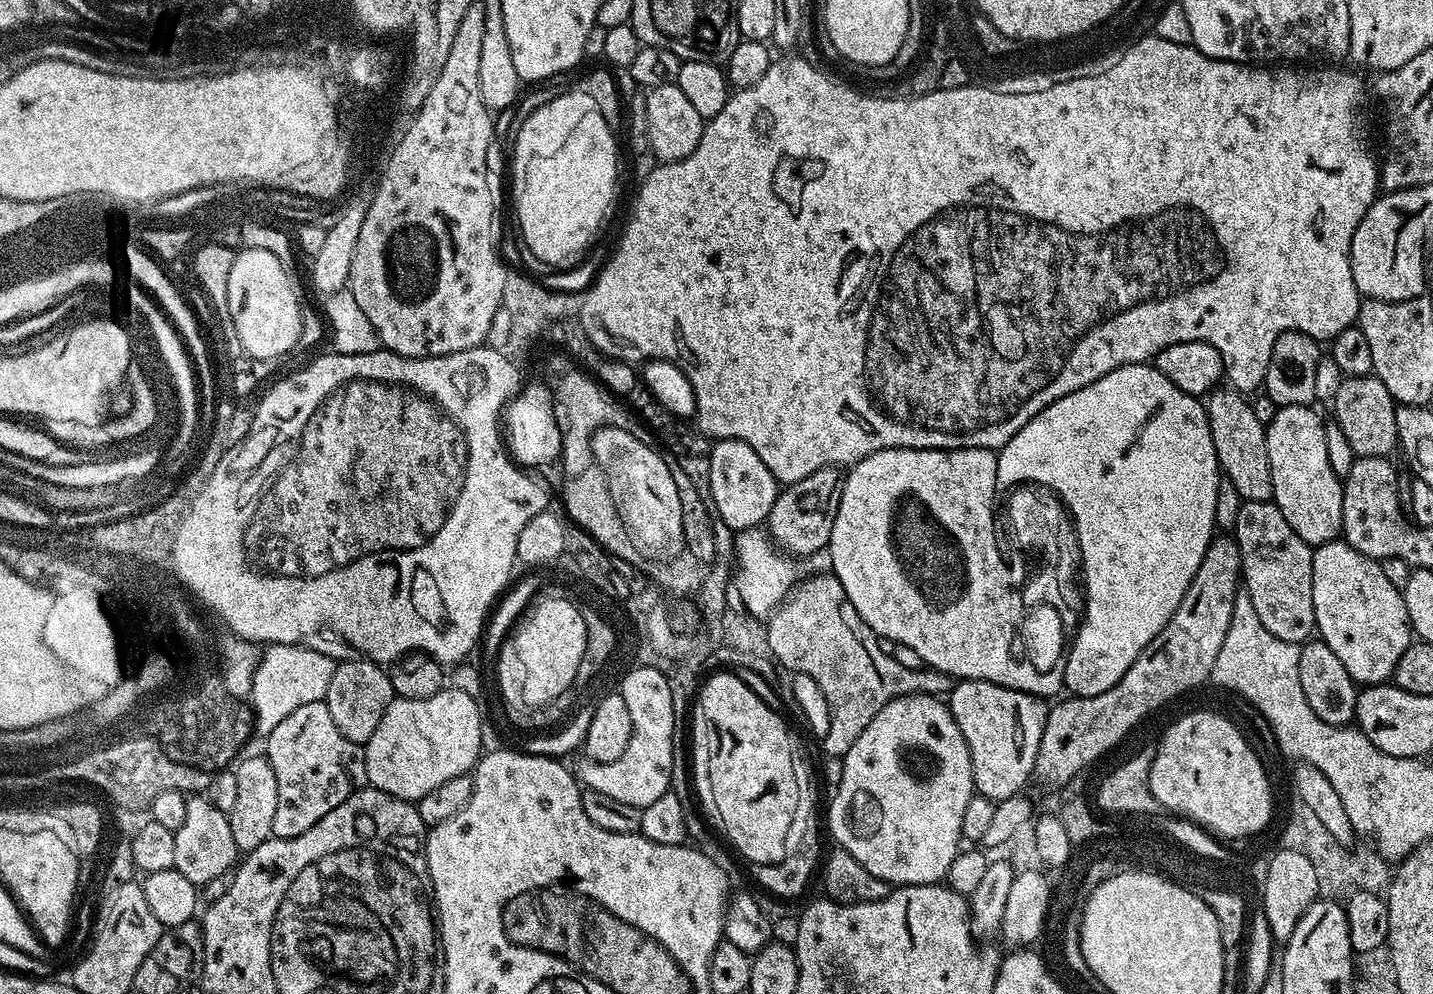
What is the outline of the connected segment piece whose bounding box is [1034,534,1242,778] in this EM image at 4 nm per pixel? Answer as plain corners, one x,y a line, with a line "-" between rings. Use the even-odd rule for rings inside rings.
1220,534
1208,543
1206,554
1170,622
1166,622
1158,635
1151,640
1134,658
1130,670
1126,670
1123,680
1119,680
1113,688
1106,690
1102,694
1093,696
1073,696
1069,695
1068,700
1057,699
1056,705
1048,708
1048,717
1044,723
1044,733
1038,757
1040,757
1040,767
1034,770
1037,777
1068,776
1074,773
1076,768
1107,757
1112,747
1119,742
1120,736
1124,736
1147,712
1152,712
1155,708
1163,706
1167,700
1172,700
1175,696
1180,696
1183,692
1188,692
1191,688
1196,688
1199,684
1208,684
1214,662
1218,658
1218,650
1222,650
1222,641
1226,639
1226,630
1230,630
1230,618
1234,614
1234,602
1237,592
1242,588
1242,573
1240,570
1240,547
1235,539
1228,534

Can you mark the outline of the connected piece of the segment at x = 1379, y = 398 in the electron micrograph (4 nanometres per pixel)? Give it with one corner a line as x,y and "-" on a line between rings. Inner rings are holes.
1375,374
1367,376
1350,376
1344,378
1338,390
1330,400
1334,423
1346,434
1346,442
1361,456
1391,457
1392,451
1397,451
1396,438
1396,409
1390,390
1386,390
1383,382

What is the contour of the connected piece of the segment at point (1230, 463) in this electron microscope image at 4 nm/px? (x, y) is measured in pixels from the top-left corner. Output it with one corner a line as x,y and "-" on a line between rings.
1220,386
1207,397
1208,421
1214,438
1214,450
1220,463
1225,479
1234,482
1234,490
1238,490
1241,501
1266,502
1272,500
1272,479
1270,478
1270,458
1266,450
1266,426
1258,422
1251,403
1244,401
1245,397
1231,386

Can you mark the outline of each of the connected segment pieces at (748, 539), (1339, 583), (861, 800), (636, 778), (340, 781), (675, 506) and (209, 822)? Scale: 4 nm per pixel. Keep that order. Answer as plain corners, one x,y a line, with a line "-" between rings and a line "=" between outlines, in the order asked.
763,527
741,531
734,540
734,588
740,591
739,603
743,610
753,618
771,616
797,587
795,562
777,547
=
1343,539
1321,544
1312,554
1312,581
1314,582
1315,631
1330,650
1334,650
1338,662
1346,668
1346,674
1360,686
1383,684
1393,679
1398,658
1414,642
1412,624
1406,614
1404,593
1382,574
1379,560
1371,560
1366,554
1354,550
=
911,694
909,696
899,696
896,700
885,704
882,711
862,730
862,734
850,746
850,750
842,758
844,769
842,770
842,782
835,785
836,797
832,800
832,805
828,808
828,828
832,831
835,843
841,848
845,848
870,874
882,878
889,886
903,886
905,884
938,884
947,877
950,870
950,862
954,862
958,849
962,844
960,831
962,830
962,814
966,810
966,802
974,794
972,782
972,759
970,750
966,746
966,738
958,726
958,722
952,716
952,710
943,699
923,694
=
656,666
636,668
622,677
618,683
618,691
626,698
626,707
630,710
632,733
630,742
626,742
626,750
622,750
622,758
614,758
614,762
596,764
587,758
575,765
574,775
585,789
601,792
626,802
626,806
643,809
662,798
662,794
670,791
672,782
672,751
674,750
674,722
678,718
676,700
672,697
672,684
663,676
=
324,700
306,702
306,706
298,706
294,714
282,718
282,722
278,722
278,726
274,726
267,736
266,744
268,761
270,766
274,766
274,778
278,778
278,810
274,810
273,837
289,840
298,834
306,834
310,826
314,826
323,816
330,814
330,810
346,802
352,792
368,784
361,745
343,736
=
601,427
591,440
593,453
612,452
606,465
610,482
619,486
625,529
640,553
657,552
656,556
660,558
683,553
686,548
686,509
678,498
678,486
674,486
673,465
667,464
655,447
642,450
630,436
631,433
624,429
=
194,794
188,799
186,819
182,826
175,829
174,864
180,873
184,874
192,884
203,886
210,881
219,881
227,875
237,863
240,851
234,842
227,813
224,813
205,795

